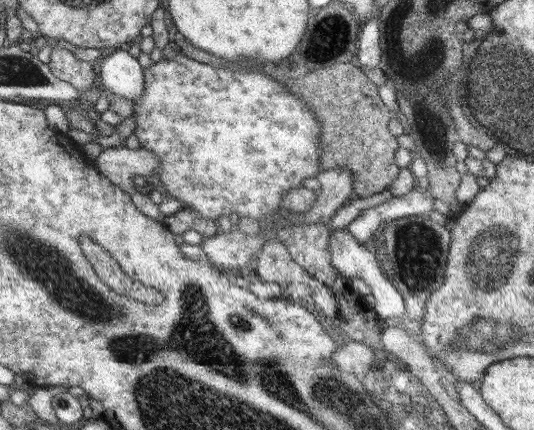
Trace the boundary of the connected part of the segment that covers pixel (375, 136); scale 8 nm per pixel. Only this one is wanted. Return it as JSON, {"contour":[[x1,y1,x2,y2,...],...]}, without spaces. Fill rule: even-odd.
{"contour":[[337,63,335,67,325,67,325,69,315,69,309,75,301,79,293,79,287,85,287,91,297,95,299,99,308,107,313,118,319,124,319,167,318,171,329,169,348,169,353,179,352,195,355,198,370,197,375,193,380,193,393,183,397,177,397,167,393,165,393,151,397,149,397,139,387,131,387,121,389,121,389,111,383,107,383,103,377,97,377,89,362,72,349,63]]}

